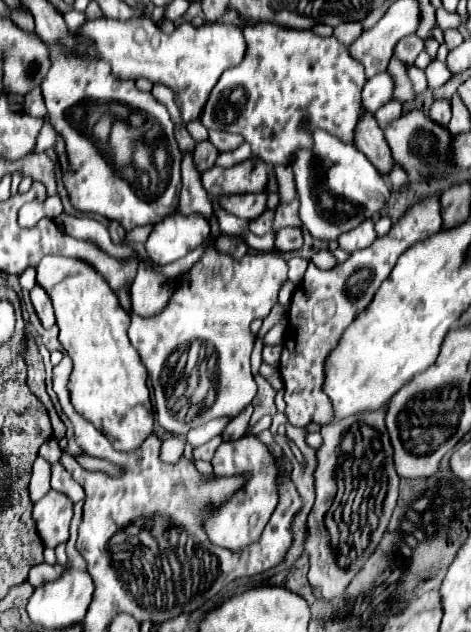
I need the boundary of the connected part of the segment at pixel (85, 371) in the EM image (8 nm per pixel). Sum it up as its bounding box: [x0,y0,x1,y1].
[37,256,153,452]

